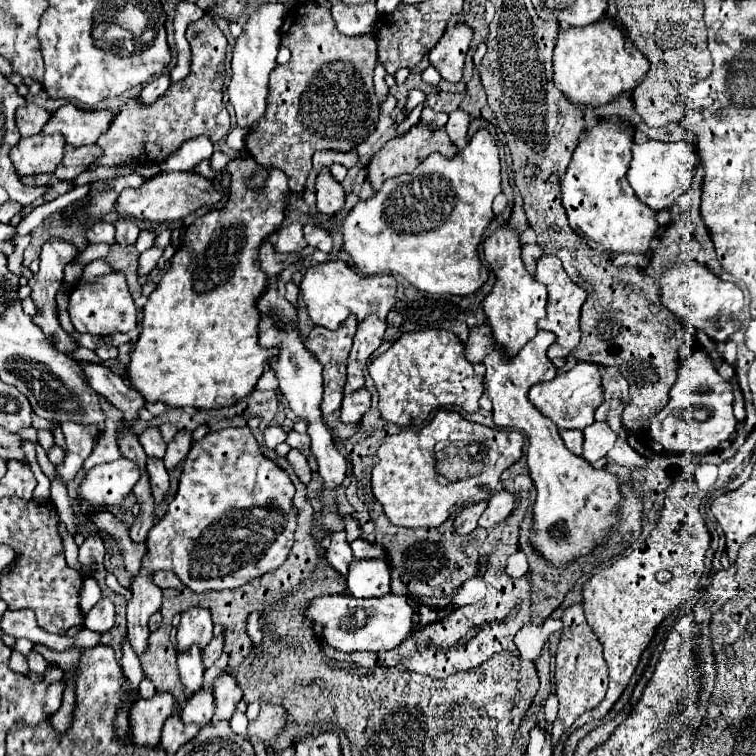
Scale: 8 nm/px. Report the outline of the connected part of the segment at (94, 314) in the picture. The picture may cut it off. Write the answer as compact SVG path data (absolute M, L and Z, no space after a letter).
M111 273L95 281L93 285L87 285L85 281L79 281L73 285L73 291L69 295L67 311L71 315L71 323L81 333L91 335L107 335L107 333L127 333L137 327L137 307L127 291L125 277L121 273Z

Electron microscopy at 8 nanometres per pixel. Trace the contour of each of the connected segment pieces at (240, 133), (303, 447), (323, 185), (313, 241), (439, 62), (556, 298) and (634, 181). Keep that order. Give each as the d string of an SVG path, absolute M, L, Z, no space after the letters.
M235 127L235 129L227 135L227 145L229 145L231 149L235 149L235 151L245 149L245 135L247 135L247 131L245 131L245 129Z
M291 431L291 433L287 435L287 441L285 441L285 443L287 443L289 447L301 451L301 453L307 453L307 451L309 451L309 437L307 437L307 433L301 435L301 433L297 433L297 431Z
M323 169L319 173L315 189L317 189L317 209L319 209L319 213L337 215L343 209L345 191L337 181L333 181L329 169Z
M309 227L309 231L305 231L305 241L307 241L307 245L311 245L315 249L321 249L325 253L331 251L331 237L329 237L327 231Z
M465 23L447 27L437 47L429 51L429 63L441 73L445 81L457 83L461 79L465 55L473 41L473 29Z
M543 255L539 261L537 261L537 273L535 273L535 279L539 283L543 283L549 291L549 299L547 299L547 315L537 323L539 329L545 329L545 331L551 331L555 333L557 341L549 347L547 355L549 359L555 359L555 357L567 357L579 343L581 339L581 329L579 329L579 317L581 317L581 305L585 303L587 299L587 293L575 285L569 275L565 273L561 261L557 257L549 257L549 255Z
M647 139L643 143L633 143L633 161L627 171L627 181L645 205L649 205L653 211L661 211L671 207L677 201L677 197L689 189L697 161L699 157L687 141L663 143Z

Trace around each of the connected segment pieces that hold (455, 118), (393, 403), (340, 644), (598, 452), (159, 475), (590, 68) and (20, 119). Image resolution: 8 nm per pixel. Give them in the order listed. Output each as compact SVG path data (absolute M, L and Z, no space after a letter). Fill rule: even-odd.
M457 109L457 111L449 113L449 121L445 125L445 131L453 143L467 137L467 127L469 127L469 115L465 111Z
M443 329L405 333L369 365L369 375L377 387L381 415L401 427L421 427L437 409L459 407L473 413L479 409L479 397L483 395L483 379L465 359L463 343L455 333Z
M345 595L317 597L307 609L307 617L321 627L319 637L337 651L389 651L401 645L417 627L413 621L417 609L405 595L383 595L377 599L355 599Z
M595 421L593 425L583 429L585 433L585 443L583 443L583 457L589 463L595 463L597 459L605 457L609 449L615 445L615 431L609 427L605 421Z
M147 459L147 471L151 475L151 489L155 497L155 505L161 505L169 493L169 473L159 459Z
M603 17L593 25L559 29L555 51L555 85L575 105L603 105L641 83L649 69L645 55L629 41L625 29L613 17Z
M27 103L25 107L17 109L17 127L21 131L21 137L39 133L47 121L49 121L49 113L35 103Z

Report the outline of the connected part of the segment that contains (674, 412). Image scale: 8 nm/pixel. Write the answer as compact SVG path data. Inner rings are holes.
M697 347L691 353L691 357L679 365L677 381L671 387L671 399L667 407L657 415L657 419L649 423L647 429L647 435L653 441L661 443L665 451L673 451L673 453L691 451L703 455L715 451L719 443L727 441L733 435L737 425L737 419L733 415L735 395L729 381L719 375L717 363L719 361L705 347ZM703 407L707 407L707 411L687 411L687 409L703 409Z

